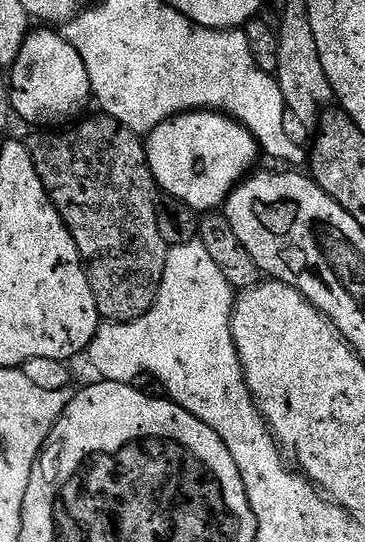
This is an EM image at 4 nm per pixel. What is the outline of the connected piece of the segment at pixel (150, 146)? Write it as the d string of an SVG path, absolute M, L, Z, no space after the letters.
M188 110L161 122L145 135L144 147L157 189L196 212L217 211L260 158L258 142L250 129L217 110Z

